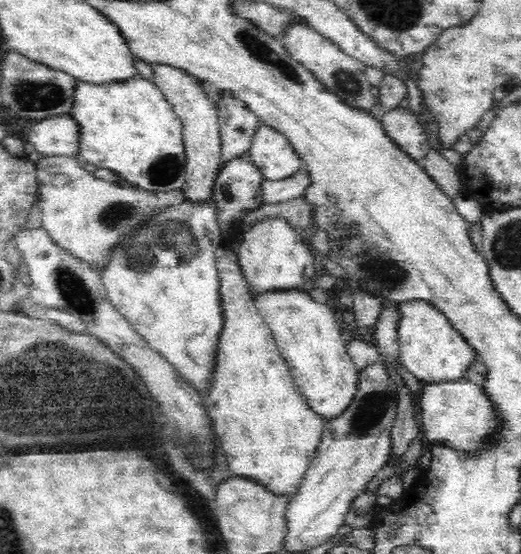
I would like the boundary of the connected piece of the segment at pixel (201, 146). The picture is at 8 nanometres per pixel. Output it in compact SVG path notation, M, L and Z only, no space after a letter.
M152 64L154 84L165 94L167 101L182 122L182 136L186 151L186 183L181 190L185 200L198 202L213 198L212 187L221 167L220 125L218 104L205 96L199 79L190 76L185 70L167 64Z

